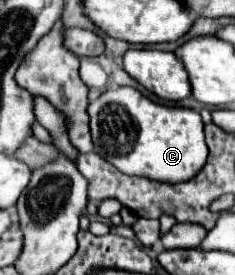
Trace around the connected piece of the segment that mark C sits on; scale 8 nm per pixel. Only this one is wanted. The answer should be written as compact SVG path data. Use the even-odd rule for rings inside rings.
M134 87L104 91L88 105L94 153L102 155L124 175L148 177L164 183L192 179L206 163L204 125L194 109L166 107L150 101Z

